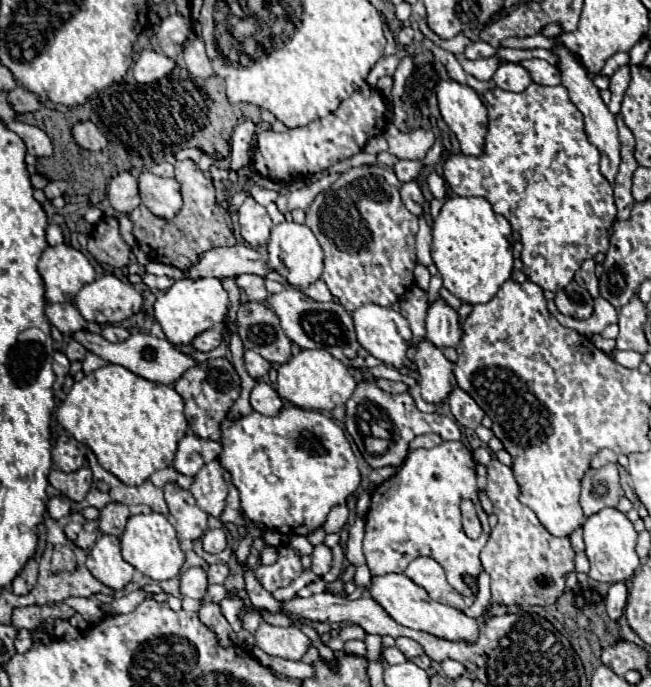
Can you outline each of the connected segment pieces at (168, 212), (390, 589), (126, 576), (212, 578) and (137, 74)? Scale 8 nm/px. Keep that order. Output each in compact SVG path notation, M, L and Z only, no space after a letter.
M142 172L138 176L138 188L142 204L160 218L172 218L180 206L180 186L174 178L160 178L150 172Z
M404 574L372 576L368 592L388 612L388 616L392 620L396 620L398 624L402 624L406 628L424 630L428 634L434 634L434 636L446 638L446 640L466 640L466 642L474 642L476 634L480 630L480 622L478 620L468 618L466 614L462 614L456 608L444 606L440 602L432 602L432 598L428 598L428 594L424 594L424 590L420 590L420 586L416 586Z
M104 534L92 546L86 568L90 574L112 590L122 590L134 574L134 568L120 556L120 540L116 536Z
M214 564L206 568L206 576L210 584L224 584L226 576L228 576L228 566L226 564Z
M144 50L134 62L134 78L140 84L150 84L167 77L174 70L174 66L176 62L168 56L154 50Z

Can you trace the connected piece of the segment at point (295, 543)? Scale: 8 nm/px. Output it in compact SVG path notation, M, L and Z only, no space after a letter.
M292 536L288 544L290 544L300 556L302 556L302 554L312 554L312 544L308 542L306 536Z

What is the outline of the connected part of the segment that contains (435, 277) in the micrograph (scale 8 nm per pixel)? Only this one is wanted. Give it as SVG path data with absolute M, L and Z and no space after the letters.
M435 264L428 267L431 273L431 280L429 283L428 292L428 305L431 305L437 298L439 290L442 288L443 283L441 277L438 275L438 269Z

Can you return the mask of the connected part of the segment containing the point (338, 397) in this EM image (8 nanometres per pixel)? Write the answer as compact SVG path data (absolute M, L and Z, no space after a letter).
M300 350L286 364L278 368L276 390L280 398L286 398L290 404L306 410L324 410L330 412L336 406L344 406L356 388L356 380L350 368L336 360L326 350Z

